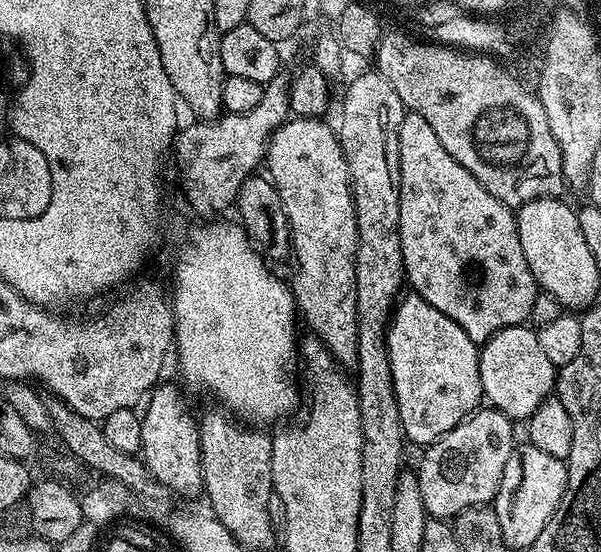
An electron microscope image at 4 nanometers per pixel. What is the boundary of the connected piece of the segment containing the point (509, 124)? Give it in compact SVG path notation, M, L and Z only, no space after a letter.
M388 32L381 37L375 46L375 69L382 76L386 76L386 80L390 80L391 86L394 87L394 92L398 92L398 100L402 100L405 111L422 116L422 120L426 120L426 124L430 124L430 128L434 128L434 136L438 136L438 140L442 140L442 148L446 148L446 152L450 152L450 156L454 156L454 160L458 160L458 164L462 164L462 168L466 168L466 172L470 172L470 176L474 176L474 180L478 180L478 184L482 184L482 188L486 188L486 192L490 192L490 196L502 200L505 206L518 208L530 200L560 198L563 195L563 190L566 190L564 173L562 172L562 156L560 155L558 144L554 140L554 132L550 132L550 120L546 120L546 108L542 108L539 97L533 91L531 94L504 67L507 65L501 64L494 57L482 53L465 52L452 46L437 45L429 40L421 41L415 42L408 34L389 34Z

